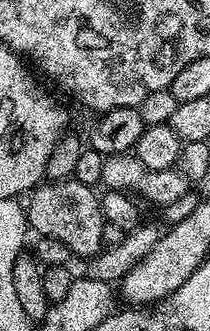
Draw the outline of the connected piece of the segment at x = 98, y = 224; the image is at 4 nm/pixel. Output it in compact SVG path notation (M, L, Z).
M76 178L49 180L36 187L27 198L27 221L34 235L51 240L63 240L70 255L92 259L103 249L102 230L105 217L101 215L101 199L92 186Z

